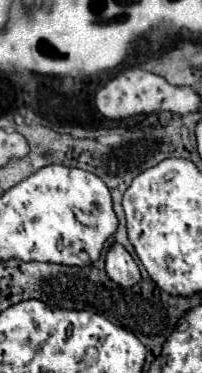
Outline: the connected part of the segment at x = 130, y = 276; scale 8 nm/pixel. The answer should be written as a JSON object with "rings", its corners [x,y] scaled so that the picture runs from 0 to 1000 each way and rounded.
{"rings":[[[579,649],[550,654],[550,665],[520,686],[520,729],[559,756],[579,756],[619,772],[668,764],[698,745],[658,686]]]}

